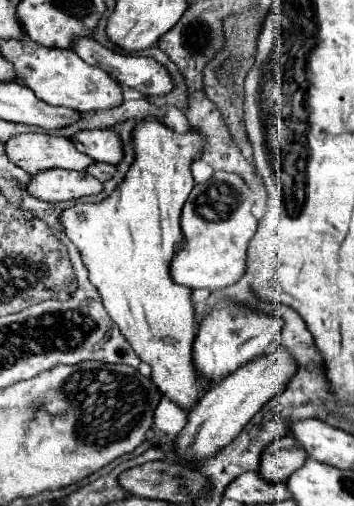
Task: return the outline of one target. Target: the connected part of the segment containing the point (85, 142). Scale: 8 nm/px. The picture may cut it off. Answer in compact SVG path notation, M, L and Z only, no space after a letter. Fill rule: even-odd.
M84 129L70 137L74 141L74 147L82 151L84 155L106 161L106 163L118 163L122 159L122 143L120 137L110 129Z

